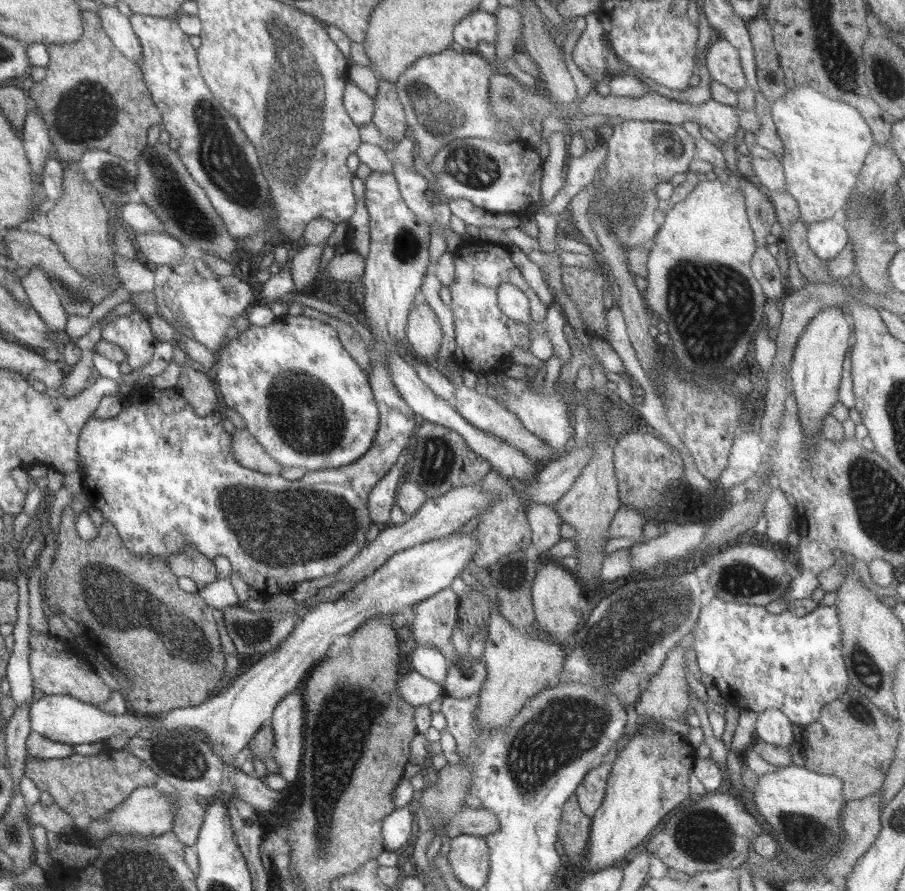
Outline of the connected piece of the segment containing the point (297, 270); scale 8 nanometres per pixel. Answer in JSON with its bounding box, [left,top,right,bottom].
[288,245,324,293]

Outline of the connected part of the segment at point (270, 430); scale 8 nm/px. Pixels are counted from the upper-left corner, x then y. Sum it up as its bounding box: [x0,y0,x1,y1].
[213,316,380,471]

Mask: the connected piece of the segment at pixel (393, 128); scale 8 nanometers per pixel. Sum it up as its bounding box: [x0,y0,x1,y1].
[371,80,407,142]

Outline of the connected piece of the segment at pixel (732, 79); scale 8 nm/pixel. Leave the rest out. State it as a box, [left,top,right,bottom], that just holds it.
[703,39,748,91]

